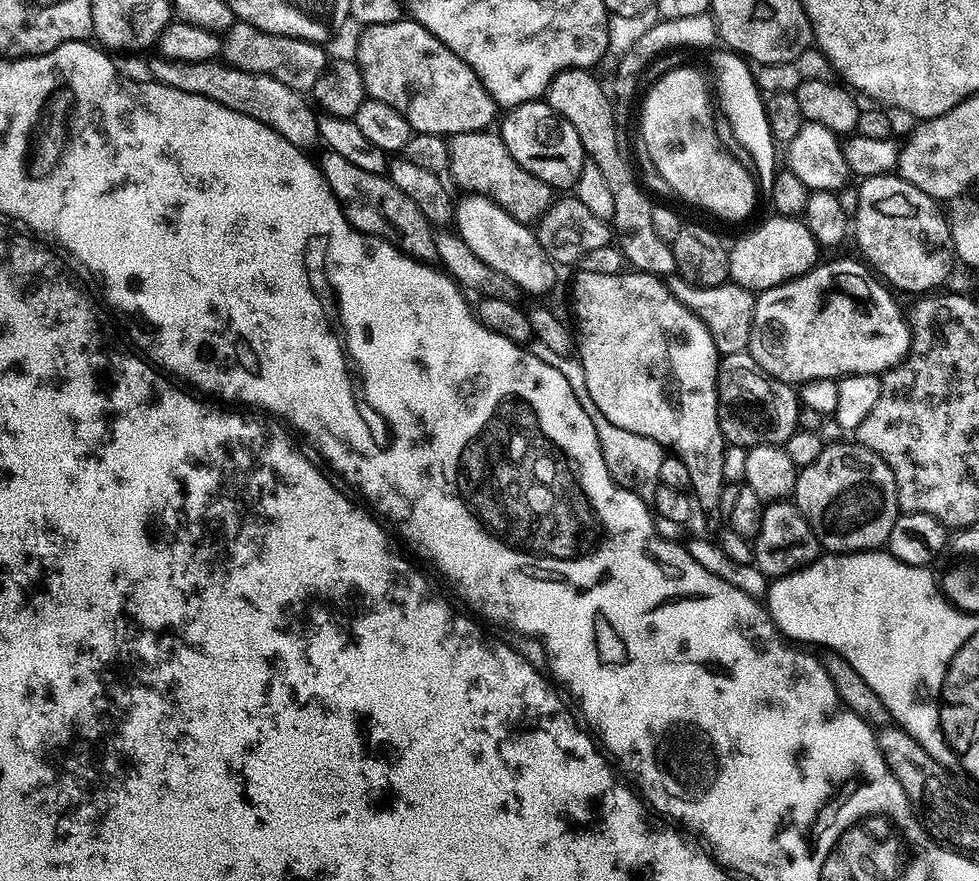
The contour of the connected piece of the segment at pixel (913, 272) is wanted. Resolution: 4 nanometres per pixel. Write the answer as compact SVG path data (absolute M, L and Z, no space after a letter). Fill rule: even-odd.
M895 174L865 176L859 181L858 189L854 240L856 236L856 244L861 252L859 255L866 261L867 267L877 277L885 276L880 278L887 281L893 289L901 288L904 292L916 292L915 294L928 294L939 289L936 287L951 274L952 264L954 265L952 224L940 213L941 205L922 194L918 186L910 186L910 182Z

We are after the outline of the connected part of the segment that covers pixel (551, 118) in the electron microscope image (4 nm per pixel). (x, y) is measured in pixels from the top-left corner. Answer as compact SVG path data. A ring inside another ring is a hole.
M543 99L514 106L507 109L503 116L499 121L498 135L506 150L510 150L510 158L514 158L522 170L534 174L534 178L546 182L553 190L575 189L586 163L578 130L574 130L574 126L570 126L570 122L566 122L566 118L558 115Z

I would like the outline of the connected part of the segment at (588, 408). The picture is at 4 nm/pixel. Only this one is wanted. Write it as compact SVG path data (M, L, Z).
M537 340L531 343L530 351L536 358L558 370L566 382L569 383L574 398L577 398L578 402L581 403L582 410L585 411L592 424L594 424L599 448L602 450L603 461L606 462L607 469L610 470L610 474L615 478L617 484L622 485L624 488L638 490L641 489L640 486L644 486L650 481L650 483L653 483L660 475L661 464L666 455L661 444L654 442L653 439L644 438L640 434L633 434L630 430L624 430L616 426L602 414L598 406L595 405L590 390L587 389L585 370L582 369L581 362L577 357L557 354L550 346L546 346L545 343Z

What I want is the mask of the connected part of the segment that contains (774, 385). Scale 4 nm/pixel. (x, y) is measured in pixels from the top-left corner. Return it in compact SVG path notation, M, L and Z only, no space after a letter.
M746 350L721 356L716 375L716 402L718 426L725 441L744 449L763 444L783 446L798 430L801 403L798 392L791 384L773 380L761 372L758 362Z

